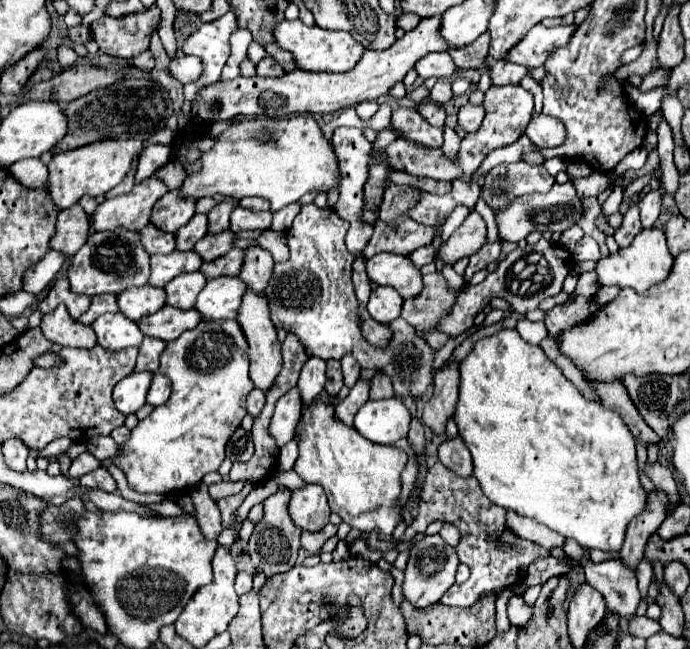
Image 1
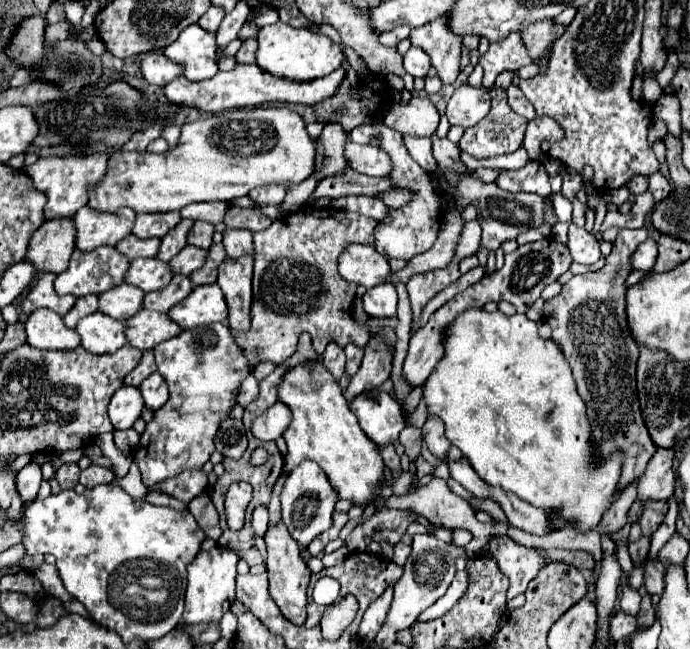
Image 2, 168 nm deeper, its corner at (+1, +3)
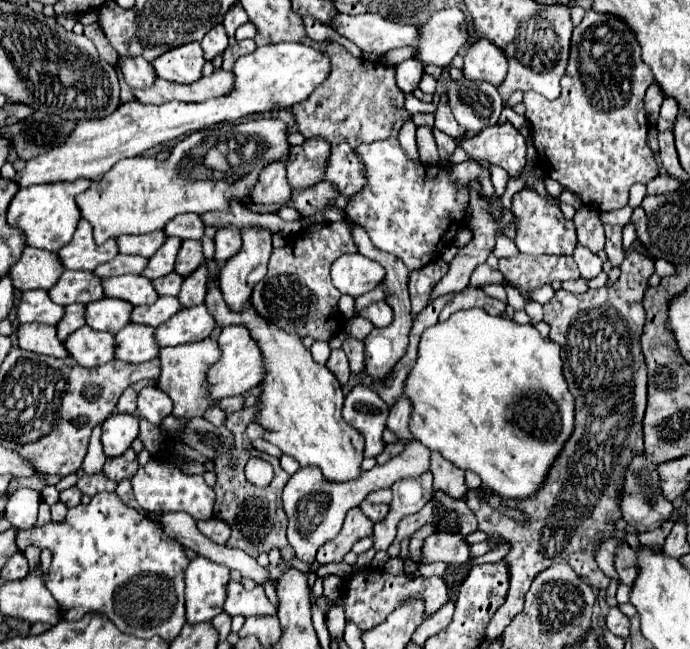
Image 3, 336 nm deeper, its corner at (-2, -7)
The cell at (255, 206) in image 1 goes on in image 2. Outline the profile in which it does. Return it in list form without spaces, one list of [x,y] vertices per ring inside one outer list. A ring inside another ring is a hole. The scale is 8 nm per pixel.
[[[269,184],[269,186],[257,186],[253,192],[249,192],[249,196],[259,204],[281,204],[283,198],[285,198],[287,190],[285,186],[279,186],[279,184]]]

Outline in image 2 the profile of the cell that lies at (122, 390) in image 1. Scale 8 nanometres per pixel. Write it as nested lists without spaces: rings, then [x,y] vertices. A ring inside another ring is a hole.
[[[121,386],[111,402],[109,402],[109,420],[113,422],[115,430],[129,430],[133,426],[133,422],[139,418],[141,410],[143,410],[143,398],[141,392],[133,386]]]

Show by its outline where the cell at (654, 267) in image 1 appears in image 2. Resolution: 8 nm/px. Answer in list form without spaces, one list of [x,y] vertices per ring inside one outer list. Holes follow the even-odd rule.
[[[649,238],[637,248],[637,252],[631,258],[631,264],[633,264],[633,270],[651,272],[651,268],[655,266],[655,260],[657,260],[657,242]]]

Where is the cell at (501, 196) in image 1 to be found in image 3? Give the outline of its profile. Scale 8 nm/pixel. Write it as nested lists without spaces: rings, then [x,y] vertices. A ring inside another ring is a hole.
[[[524,188],[514,194],[512,198],[512,212],[516,214],[518,232],[516,232],[516,246],[524,254],[572,254],[576,246],[576,230],[574,222],[566,220],[558,206],[550,206],[546,198],[542,198],[536,190]]]

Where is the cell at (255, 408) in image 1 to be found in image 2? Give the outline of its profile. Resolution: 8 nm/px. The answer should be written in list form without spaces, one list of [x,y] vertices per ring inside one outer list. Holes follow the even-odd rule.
[[[249,374],[249,376],[241,382],[241,386],[239,386],[239,392],[237,392],[237,404],[247,406],[253,398],[257,398],[257,386],[259,386],[259,382]]]

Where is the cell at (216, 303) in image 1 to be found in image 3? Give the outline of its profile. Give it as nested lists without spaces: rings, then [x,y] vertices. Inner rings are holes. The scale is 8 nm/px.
[[[200,304],[196,308],[184,308],[176,312],[176,316],[172,316],[168,322],[156,328],[154,336],[160,348],[164,348],[164,346],[186,344],[186,342],[198,342],[212,336],[212,332],[216,336],[218,324],[214,316],[208,312],[206,304]]]

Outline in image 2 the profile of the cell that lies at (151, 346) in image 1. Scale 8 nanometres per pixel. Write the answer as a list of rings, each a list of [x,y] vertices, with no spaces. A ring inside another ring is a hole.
[[[149,350],[149,352],[143,352],[143,360],[139,362],[139,366],[129,374],[129,376],[125,376],[125,380],[123,380],[123,384],[125,386],[139,386],[147,376],[151,376],[153,372],[157,370],[157,366],[155,366],[155,360],[153,360],[153,352]]]

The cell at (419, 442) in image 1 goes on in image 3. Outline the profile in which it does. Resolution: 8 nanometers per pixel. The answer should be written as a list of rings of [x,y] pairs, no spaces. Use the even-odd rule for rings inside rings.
[[[342,254],[332,264],[332,284],[348,296],[362,296],[384,280],[384,268],[362,254]]]

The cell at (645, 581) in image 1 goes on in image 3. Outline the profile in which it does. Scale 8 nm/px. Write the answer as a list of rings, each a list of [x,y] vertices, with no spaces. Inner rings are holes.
[[[666,520],[666,522],[662,522],[656,530],[650,530],[650,532],[640,534],[640,536],[638,536],[638,538],[640,538],[640,544],[646,546],[648,550],[652,550],[652,552],[662,552],[664,540],[666,540],[666,536],[670,534],[672,526],[674,526],[674,522],[672,522],[672,520]]]

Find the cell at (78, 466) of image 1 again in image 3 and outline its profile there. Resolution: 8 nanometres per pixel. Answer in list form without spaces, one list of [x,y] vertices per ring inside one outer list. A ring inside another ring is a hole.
[[[76,486],[66,488],[66,490],[60,492],[60,500],[62,500],[66,506],[76,506],[76,504],[80,504],[80,498],[82,498],[82,492],[80,492]]]

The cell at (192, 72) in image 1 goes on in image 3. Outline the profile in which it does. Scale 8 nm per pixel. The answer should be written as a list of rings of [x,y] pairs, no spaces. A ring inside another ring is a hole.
[[[118,58],[118,64],[122,66],[124,80],[130,88],[148,88],[156,80],[156,72],[152,64],[144,58]]]

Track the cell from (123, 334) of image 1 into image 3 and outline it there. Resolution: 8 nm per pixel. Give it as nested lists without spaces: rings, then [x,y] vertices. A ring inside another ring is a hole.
[[[82,326],[80,330],[72,332],[64,342],[70,356],[86,368],[94,368],[106,364],[114,358],[114,334],[110,332],[96,332],[94,328]]]

